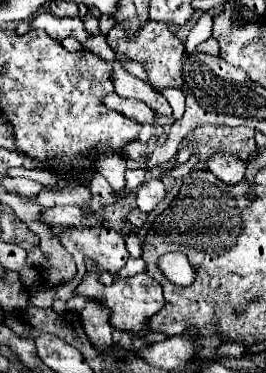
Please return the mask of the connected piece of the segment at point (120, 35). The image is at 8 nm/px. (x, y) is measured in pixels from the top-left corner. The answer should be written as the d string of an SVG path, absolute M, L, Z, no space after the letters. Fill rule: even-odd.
M150 20L140 32L134 36L126 36L124 28L116 24L108 34L108 44L112 50L116 50L120 56L148 64L148 82L152 88L180 88L182 86L182 56L184 56L184 44L170 32L170 28L164 22Z

